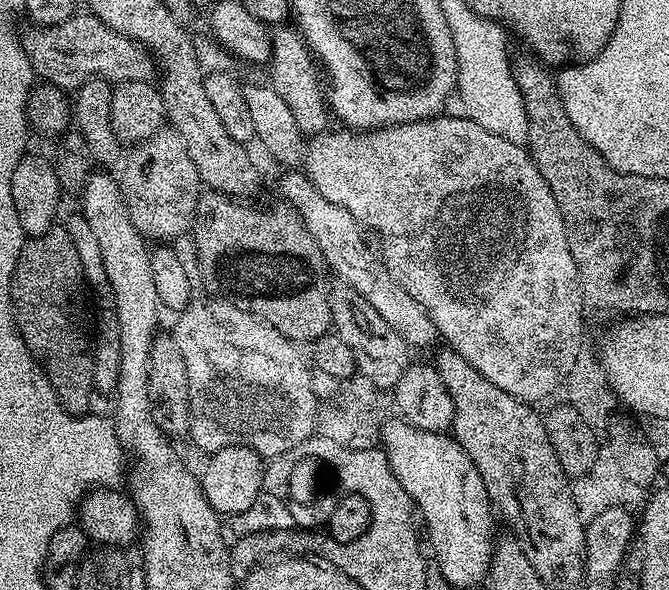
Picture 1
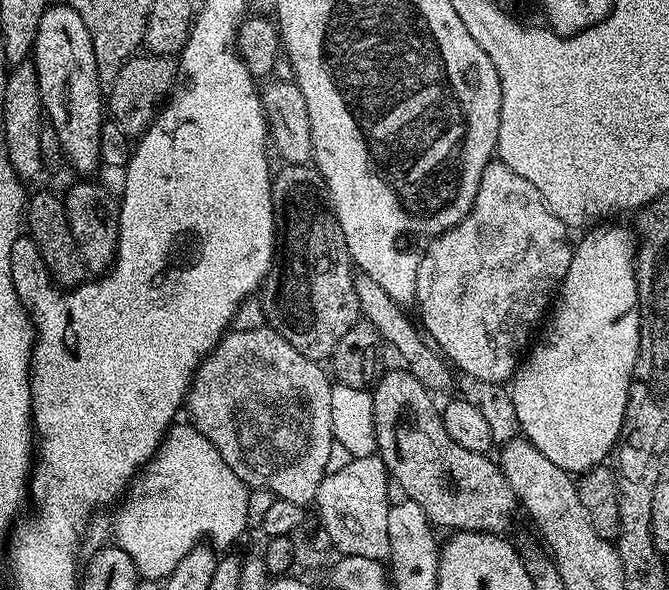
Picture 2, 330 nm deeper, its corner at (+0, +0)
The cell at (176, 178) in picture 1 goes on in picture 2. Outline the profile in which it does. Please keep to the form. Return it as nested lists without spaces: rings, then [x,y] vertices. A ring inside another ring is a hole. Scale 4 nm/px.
[[[137,54],[132,56],[118,70],[118,78],[113,82],[106,96],[107,115],[129,138],[139,138],[152,125],[158,109],[169,99],[178,80],[178,64],[171,56]]]

